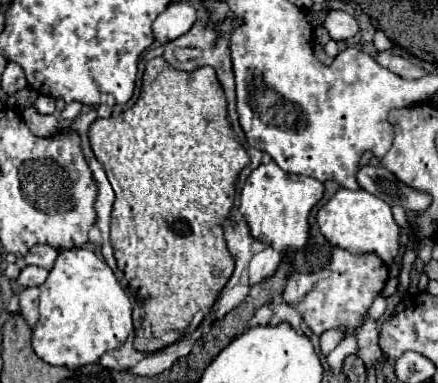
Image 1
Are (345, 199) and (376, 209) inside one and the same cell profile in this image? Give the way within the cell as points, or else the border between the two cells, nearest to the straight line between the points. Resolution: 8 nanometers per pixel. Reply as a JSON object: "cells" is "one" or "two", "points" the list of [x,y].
{"cells":"one","points":[[362,195]]}

